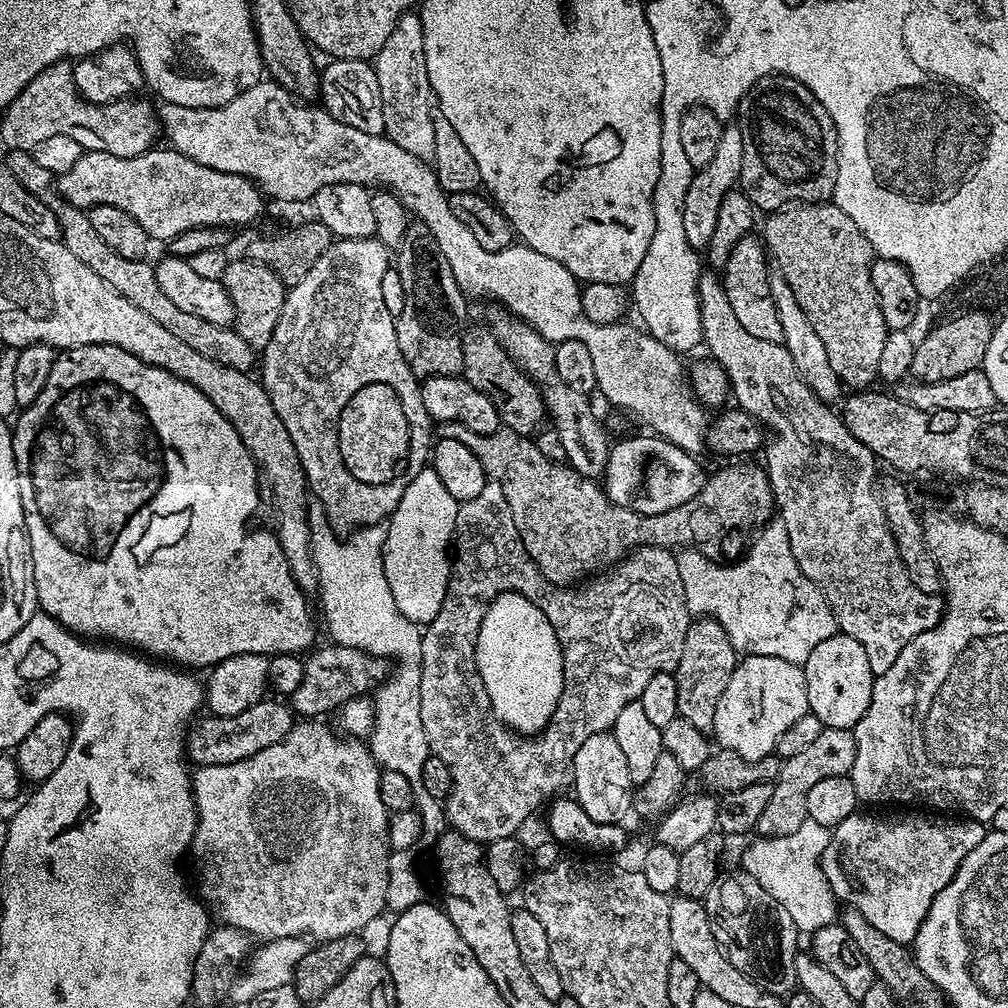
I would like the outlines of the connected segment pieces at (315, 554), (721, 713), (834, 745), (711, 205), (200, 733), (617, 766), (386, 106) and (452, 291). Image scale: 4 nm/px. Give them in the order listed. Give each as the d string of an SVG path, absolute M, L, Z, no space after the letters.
M319 506L309 507L308 528L312 532L310 550L316 567L318 597L320 596L320 602L324 606L324 620L328 623L329 634L332 635L331 643L357 648L367 656L379 656L381 660L392 663L384 681L376 685L374 689L374 722L366 743L369 750L372 751L376 763L385 773L397 772L412 787L412 796L416 799L414 808L420 814L420 821L425 831L420 835L420 844L431 845L434 840L433 834L445 831L446 808L441 801L430 798L426 786L422 786L422 765L430 755L426 734L422 730L422 698L420 697L422 690L422 628L421 625L410 622L410 618L406 618L406 614L402 614L402 610L398 610L398 606L390 594L390 582L386 582L386 570L384 569L385 529L380 526L358 528L347 533L348 540L339 540L336 537L339 536L337 529L328 523L328 515Z
M744 656L730 682L726 682L718 710L714 710L714 740L716 736L715 743L720 748L729 748L747 760L766 758L775 753L778 738L808 712L806 678L801 665L773 656Z
M824 727L822 734L818 734L818 738L807 750L801 750L784 760L782 770L772 784L770 803L766 810L762 810L762 818L758 818L756 823L755 835L760 838L785 836L798 830L805 819L802 810L806 806L806 794L816 783L822 782L822 778L849 775L854 766L855 754L856 734L853 729Z
M725 127L714 158L710 158L704 168L696 170L693 174L693 181L690 182L685 202L682 203L682 223L686 229L686 242L690 242L694 250L707 249L710 238L714 238L714 226L718 223L718 206L722 206L722 198L726 198L726 194L740 183L743 145L740 127Z
M276 698L260 700L254 706L250 706L250 710L242 710L242 714L233 716L208 714L205 717L205 720L197 719L186 733L186 756L196 766L206 764L222 766L230 762L248 760L260 750L266 750L266 746L274 746L274 742L282 742L282 738L290 734L294 723L291 707Z
M611 731L593 734L582 742L578 754L574 754L574 798L594 818L594 822L623 825L624 819L632 812L634 786L630 782L630 769L626 767L626 757Z
M415 11L405 12L402 18L398 18L398 26L394 26L390 38L386 38L386 46L382 46L382 50L374 57L374 67L378 74L378 86L382 86L384 135L398 146L402 146L406 154L414 154L414 158L431 162L434 158L434 97L430 78L426 74L422 22Z
M430 246L422 252L420 260L414 260L408 254L408 248L397 248L394 252L394 266L402 278L402 290L406 290L406 306L402 306L402 314L396 317L396 333L398 334L398 350L402 358L410 366L410 370L418 378L430 376L458 376L463 373L462 362L462 323L460 319L468 312L466 293L458 286L454 278L454 270L450 262L446 262L446 254L442 254L442 246Z

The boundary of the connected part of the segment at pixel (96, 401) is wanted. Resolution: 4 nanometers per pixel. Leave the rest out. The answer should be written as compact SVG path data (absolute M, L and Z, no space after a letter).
M91 344L90 346L69 348L61 351L54 362L54 370L50 370L50 378L46 378L46 386L42 386L42 394L38 394L38 398L34 398L31 406L23 409L15 417L15 420L12 434L12 449L14 450L16 469L18 470L18 490L22 494L24 525L28 531L28 541L30 542L30 550L32 551L34 586L36 587L36 603L39 611L45 612L47 616L54 618L64 628L68 628L81 638L87 638L92 642L111 642L116 646L127 646L129 649L135 650L137 653L149 658L155 658L160 662L171 662L173 665L183 666L188 670L196 670L192 668L204 668L203 670L208 670L215 665L221 664L226 658L234 658L238 654L262 654L266 657L277 656L283 652L304 654L317 643L316 620L312 617L311 610L308 609L309 597L306 595L304 589L298 586L298 582L286 562L286 554L282 554L282 546L277 542L275 535L271 531L248 532L248 519L255 514L256 507L260 504L260 492L262 496L261 485L260 488L256 485L256 480L258 481L258 469L254 458L250 454L250 450L246 450L242 438L238 438L238 430L234 430L232 423L216 409L214 402L210 402L210 398L206 398L206 394L202 394L202 390L198 390L190 382L186 382L182 378L178 378L158 366L142 362L137 356L130 354L126 350L122 350L118 346Z

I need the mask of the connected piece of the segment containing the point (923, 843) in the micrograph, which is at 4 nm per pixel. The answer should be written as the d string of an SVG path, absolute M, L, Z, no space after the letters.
M857 810L849 814L846 818L846 822L842 822L837 828L831 829L832 837L826 846L826 850L822 854L820 865L826 874L826 878L830 882L830 886L836 891L837 901L847 902L851 907L857 908L862 914L862 918L866 918L866 922L870 922L870 926L874 926L874 930L882 930L882 934L886 934L886 938L894 938L894 942L898 942L899 944L911 945L916 939L918 930L922 926L922 922L926 918L930 906L934 900L938 898L938 894L942 890L946 890L946 886L954 878L956 871L960 869L960 863L964 861L968 851L974 846L978 846L978 842L982 842L982 838L986 835L986 828L985 825L978 820L956 818L960 820L956 820L951 824L950 821L943 820L943 818L948 819L943 815L928 814L932 816L923 816L923 814L920 813L923 811L920 810L896 810L893 816L871 816L868 812L871 811Z

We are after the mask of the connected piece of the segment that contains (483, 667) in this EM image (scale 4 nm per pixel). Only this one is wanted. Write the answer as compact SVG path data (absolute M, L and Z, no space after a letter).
M503 592L490 602L478 630L476 665L496 717L517 734L543 732L564 689L564 659L550 618L530 598Z

